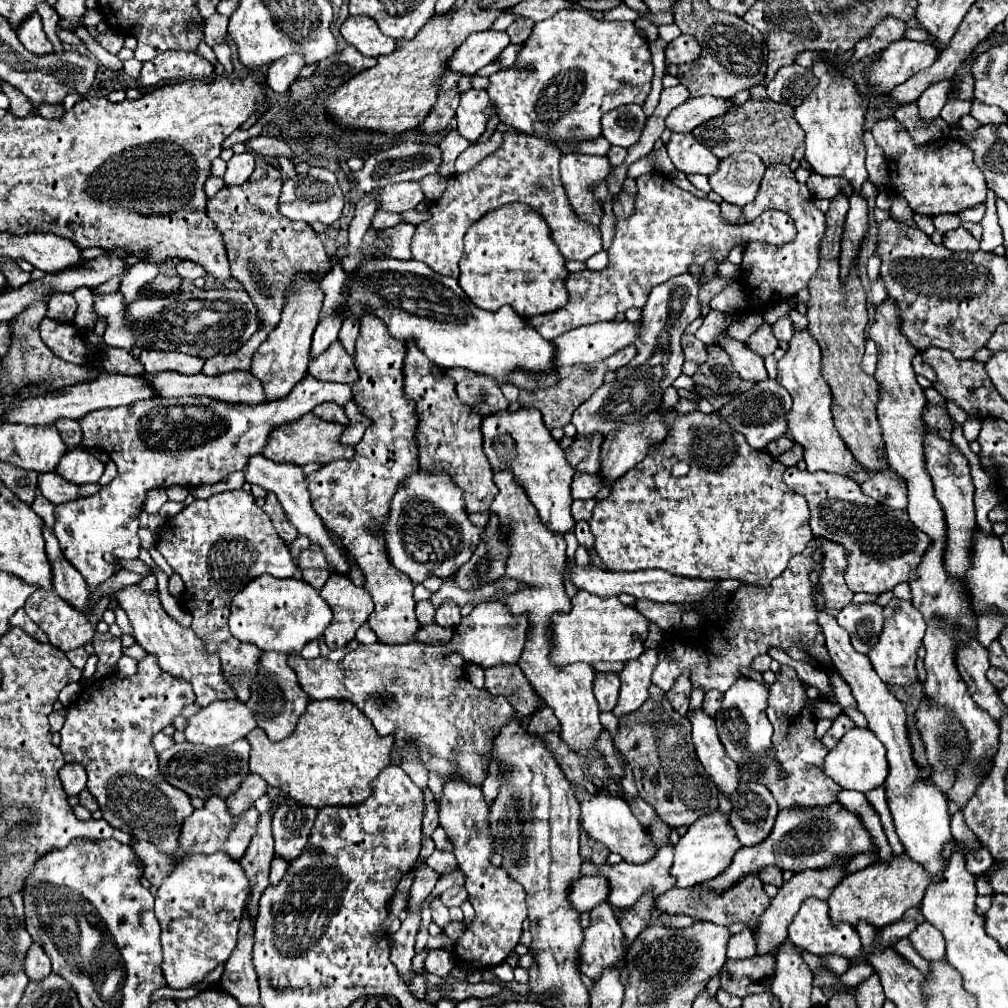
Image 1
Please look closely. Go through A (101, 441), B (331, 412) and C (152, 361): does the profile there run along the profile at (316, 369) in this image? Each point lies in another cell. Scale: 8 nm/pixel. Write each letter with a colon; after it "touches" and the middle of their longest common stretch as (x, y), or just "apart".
A: touches (327, 381)
B: apart
C: apart

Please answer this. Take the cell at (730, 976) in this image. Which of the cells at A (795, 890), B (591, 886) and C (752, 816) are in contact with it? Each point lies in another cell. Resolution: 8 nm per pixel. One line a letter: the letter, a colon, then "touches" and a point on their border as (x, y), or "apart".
A: touches (765, 954)
B: apart
C: apart

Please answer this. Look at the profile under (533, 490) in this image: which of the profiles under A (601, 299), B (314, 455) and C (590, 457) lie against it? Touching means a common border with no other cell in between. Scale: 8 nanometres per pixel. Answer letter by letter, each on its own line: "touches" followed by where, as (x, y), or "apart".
A: apart
B: apart
C: touches (568, 462)

